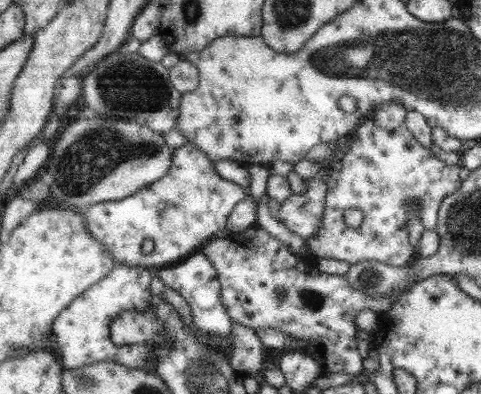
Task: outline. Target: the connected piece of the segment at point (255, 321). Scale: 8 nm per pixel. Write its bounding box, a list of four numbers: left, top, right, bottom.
[200,227,411,374]

